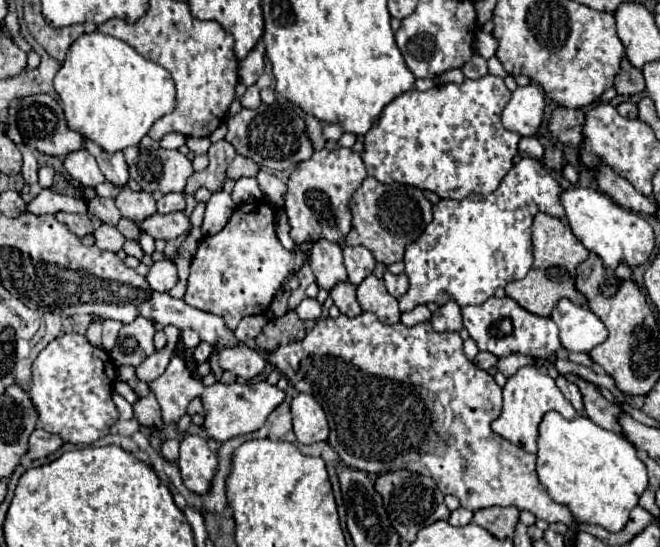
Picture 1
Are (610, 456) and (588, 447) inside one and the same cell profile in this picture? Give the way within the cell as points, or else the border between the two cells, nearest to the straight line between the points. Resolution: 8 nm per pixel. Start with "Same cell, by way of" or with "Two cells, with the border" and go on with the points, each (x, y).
Same cell, by way of (594, 460)

